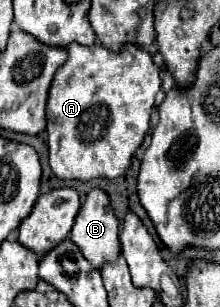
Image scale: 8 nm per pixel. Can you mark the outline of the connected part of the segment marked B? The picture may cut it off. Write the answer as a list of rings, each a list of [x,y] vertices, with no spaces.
[[[95,188],[85,196],[85,202],[75,218],[73,230],[71,230],[71,240],[79,246],[79,250],[83,252],[83,256],[95,266],[101,268],[105,262],[113,262],[117,260],[119,252],[121,252],[121,242],[119,242],[119,220],[111,208],[109,196],[101,190]]]

